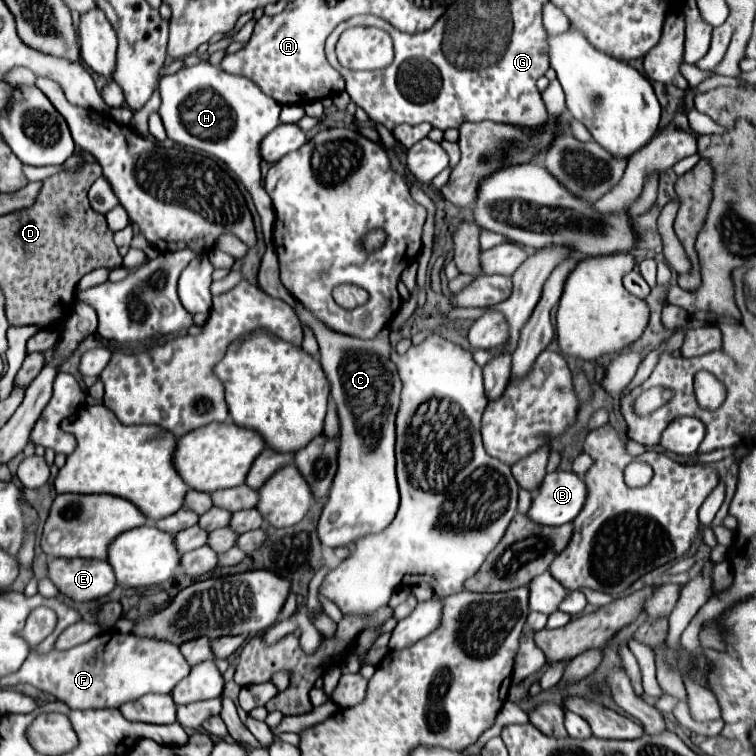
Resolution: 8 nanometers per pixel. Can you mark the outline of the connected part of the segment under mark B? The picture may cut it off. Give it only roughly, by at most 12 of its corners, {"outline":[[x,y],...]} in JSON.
{"outline":[[572,471],[548,473],[528,517],[564,525],[578,517],[588,487]]}

